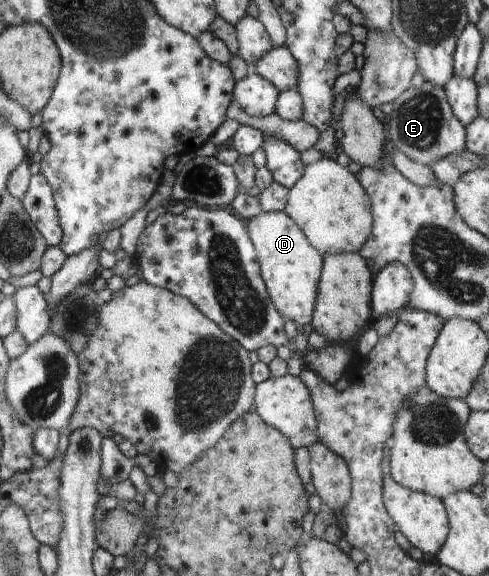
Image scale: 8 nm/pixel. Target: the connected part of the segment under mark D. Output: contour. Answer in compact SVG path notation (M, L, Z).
M282 210L262 212L259 216L244 221L248 234L257 252L268 296L276 310L298 326L311 322L323 255L314 248L300 227Z

